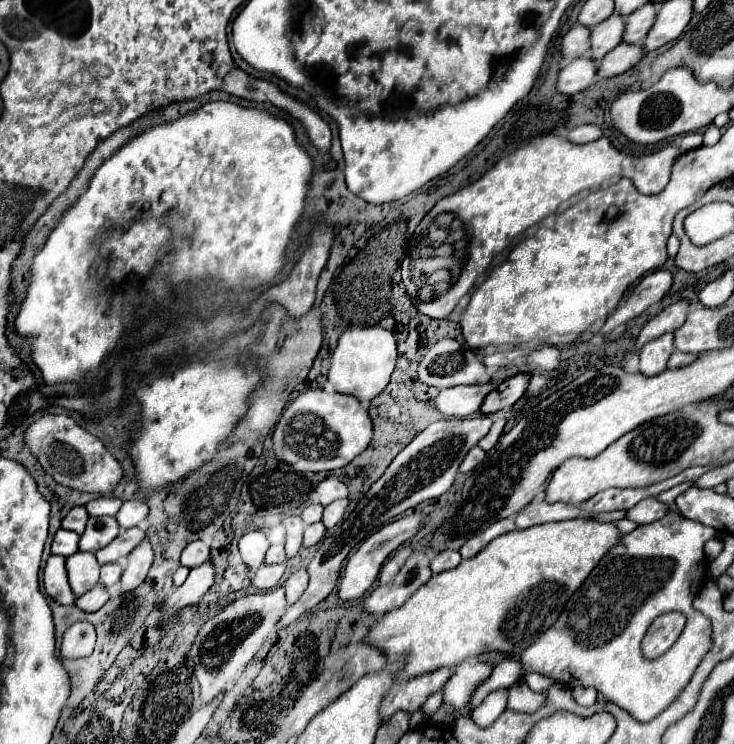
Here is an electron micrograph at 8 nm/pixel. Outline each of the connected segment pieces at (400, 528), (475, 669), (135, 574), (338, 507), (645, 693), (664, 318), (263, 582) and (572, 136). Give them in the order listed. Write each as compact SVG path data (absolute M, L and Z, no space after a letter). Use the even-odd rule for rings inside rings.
M410 513L410 515L398 517L396 521L384 525L380 531L372 533L372 535L358 547L358 551L348 557L348 563L346 563L346 567L344 567L344 575L342 575L340 585L338 585L338 595L340 595L340 599L342 599L342 601L350 601L350 599L362 597L362 595L372 587L372 583L374 583L374 579L376 579L376 575L378 575L384 559L386 559L392 551L396 551L404 541L412 539L412 537L418 533L418 529L420 529L420 525L422 525L422 519L424 519L422 513Z
M462 663L456 667L454 677L444 685L444 703L452 705L454 709L462 709L466 701L472 697L476 687L484 683L492 673L488 663Z
M144 537L144 541L126 559L126 569L124 569L122 579L120 579L120 589L122 591L136 589L146 579L148 569L152 565L152 559L154 559L152 545L150 545L148 537Z
M338 499L338 501L334 501L334 503L330 503L330 505L324 507L322 523L324 523L326 529L332 529L342 519L342 515L346 511L346 505L348 505L348 499Z
M672 511L660 521L640 525L632 533L624 535L620 543L604 555L604 559L596 565L592 575L582 583L582 587L570 597L558 621L548 631L544 631L532 645L514 655L514 659L522 667L522 677L526 673L540 673L544 677L554 679L556 683L570 685L570 681L576 681L582 687L594 687L598 693L606 697L606 701L616 703L618 707L628 711L636 721L652 721L682 693L684 685L688 685L702 657L712 647L711 623L702 613L692 609L692 599L696 597L696 577L702 577L702 573L706 573L704 543L714 535L716 529L676 515ZM670 611L682 611L686 616L685 628L662 657L648 661L640 653L640 641L650 623L658 615Z
M678 301L670 307L666 307L662 313L658 313L654 319L650 319L638 339L636 339L636 351L640 351L648 341L652 339L658 339L660 335L668 333L668 331L676 331L680 325L684 325L686 321L686 309L688 309L688 303L686 301Z
M262 565L252 577L252 587L260 591L268 591L280 583L284 571L286 571L284 565Z
M580 125L580 127L576 127L576 129L572 129L568 133L568 141L582 145L582 143L596 141L600 135L602 135L600 127L596 127L596 125Z

